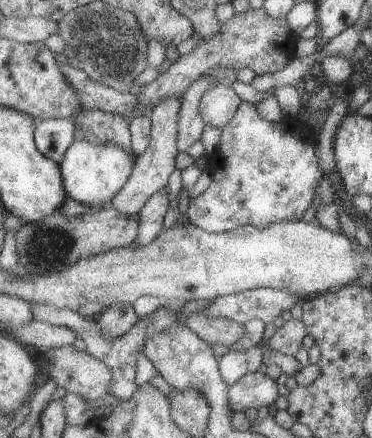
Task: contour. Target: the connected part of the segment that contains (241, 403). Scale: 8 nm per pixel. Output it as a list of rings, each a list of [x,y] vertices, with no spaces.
[[[260,372],[248,373],[231,386],[232,411],[248,414],[250,411],[257,411],[260,407],[267,408],[279,399],[278,388],[278,383],[272,377]]]

